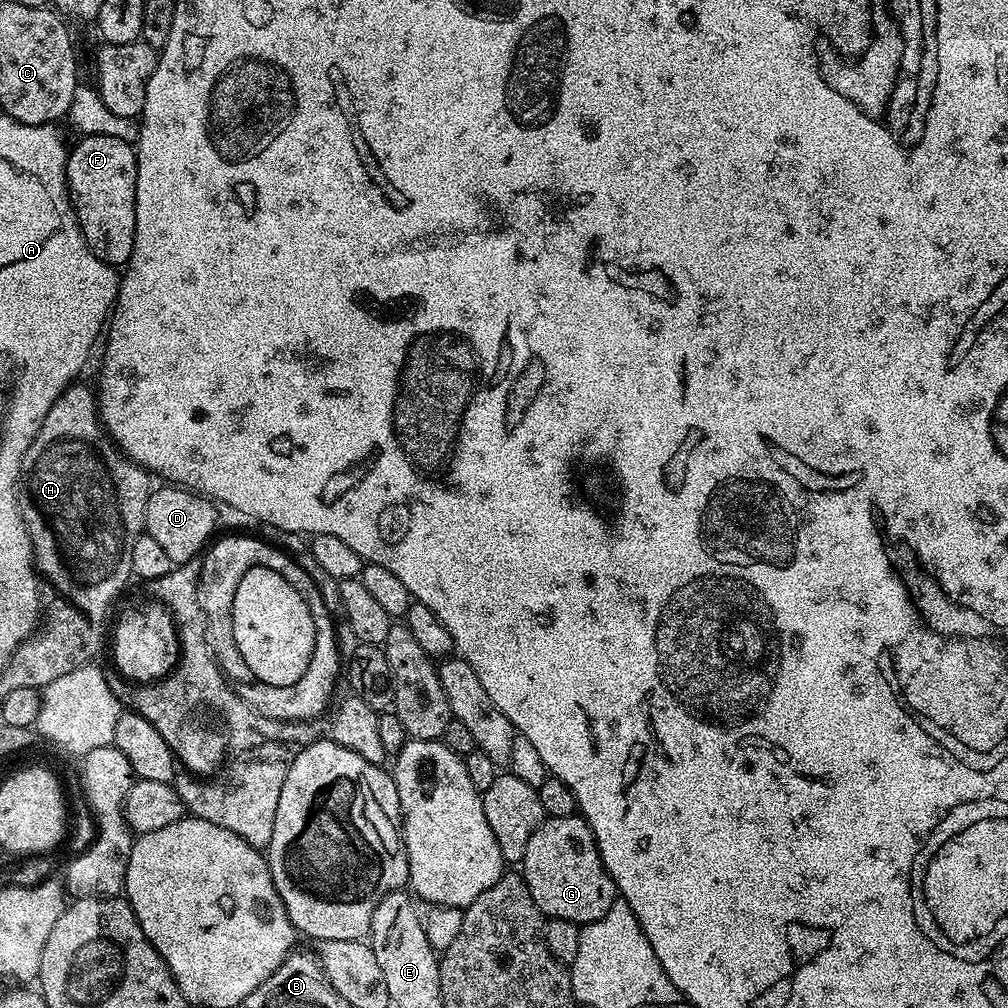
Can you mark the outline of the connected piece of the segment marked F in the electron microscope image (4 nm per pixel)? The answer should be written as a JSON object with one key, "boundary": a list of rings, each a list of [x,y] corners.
{"boundary":[[[81,135],[76,145],[68,152],[68,165],[64,173],[68,179],[68,199],[76,212],[76,221],[82,234],[99,260],[113,266],[127,265],[134,250],[136,229],[136,150],[131,143],[120,138]]]}

